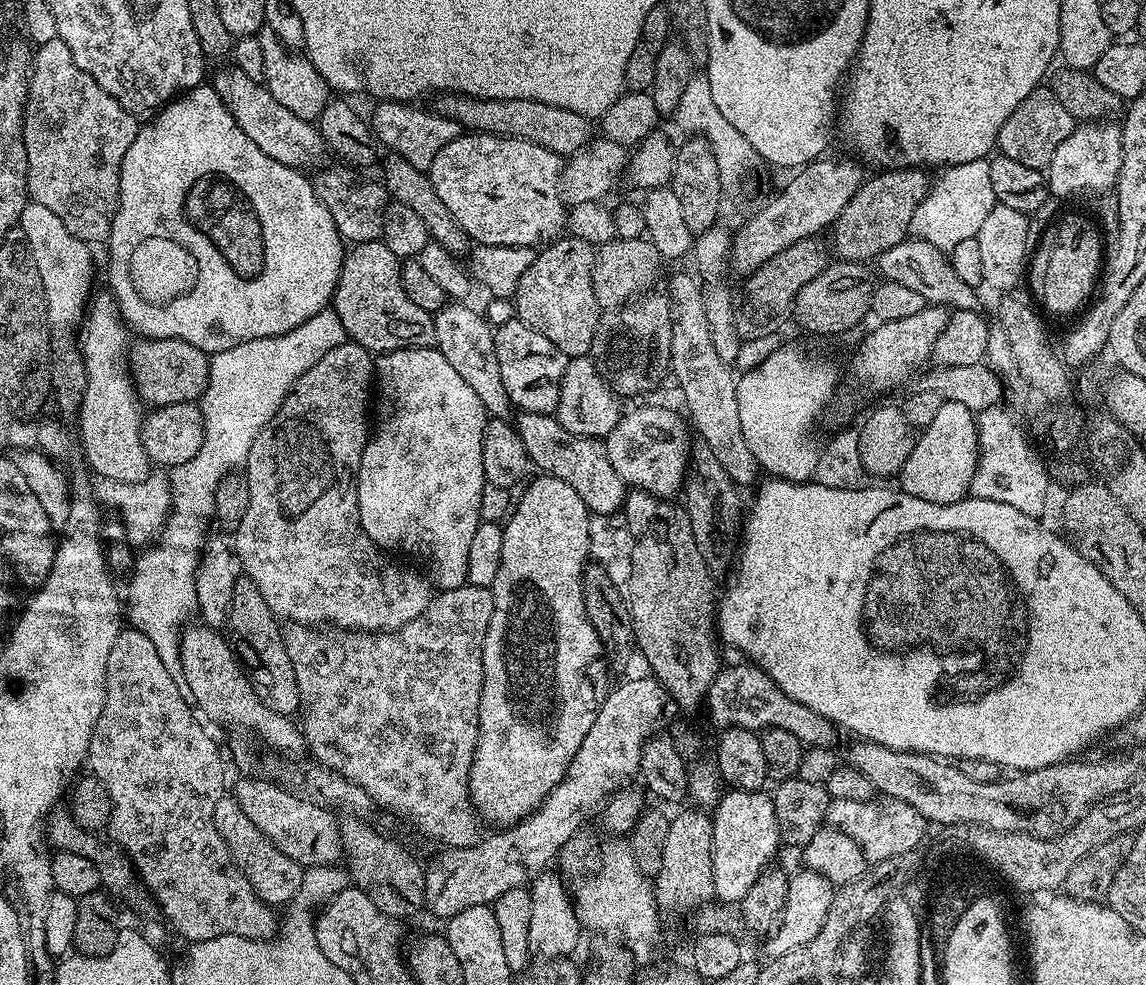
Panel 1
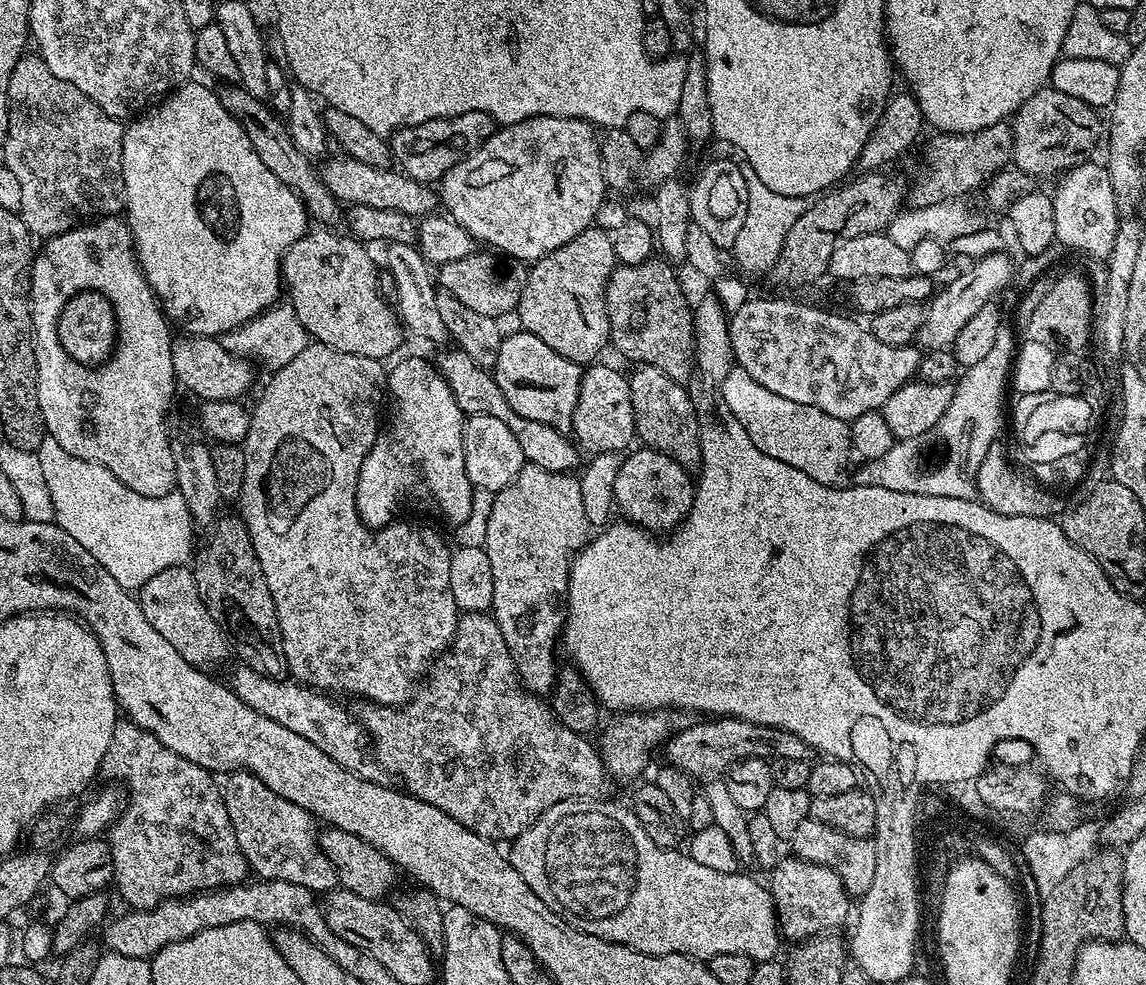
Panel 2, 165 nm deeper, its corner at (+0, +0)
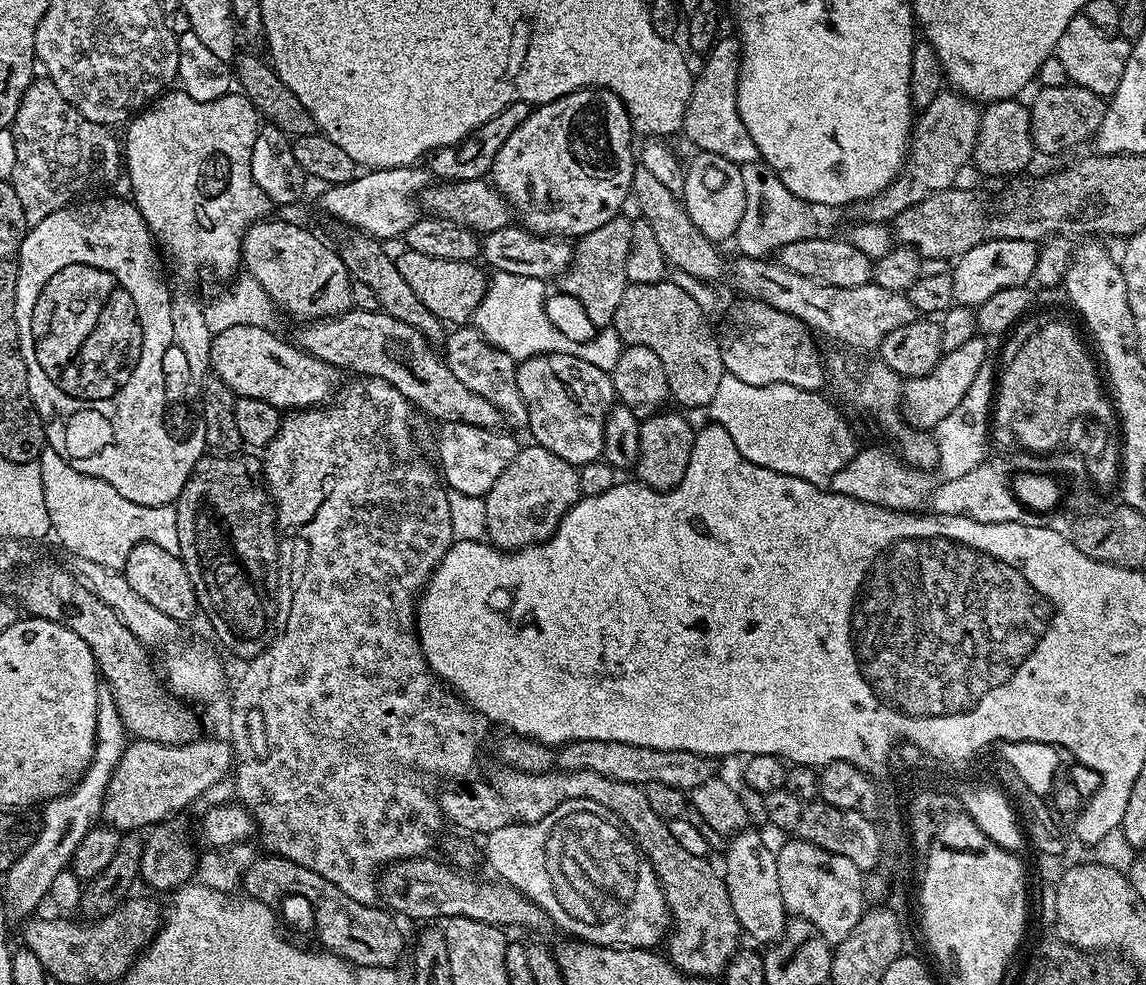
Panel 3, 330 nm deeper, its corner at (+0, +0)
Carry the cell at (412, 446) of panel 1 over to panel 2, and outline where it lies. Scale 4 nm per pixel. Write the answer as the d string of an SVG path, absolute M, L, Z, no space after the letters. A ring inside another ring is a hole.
M408 356L397 362L387 373L387 395L396 407L396 420L388 424L388 432L381 431L374 446L362 462L356 487L356 509L360 520L370 528L386 528L393 523L392 500L412 499L422 507L437 508L449 526L466 522L470 515L473 487L466 474L466 462L462 454L462 434L466 414L454 402L454 394L439 367L420 356Z

